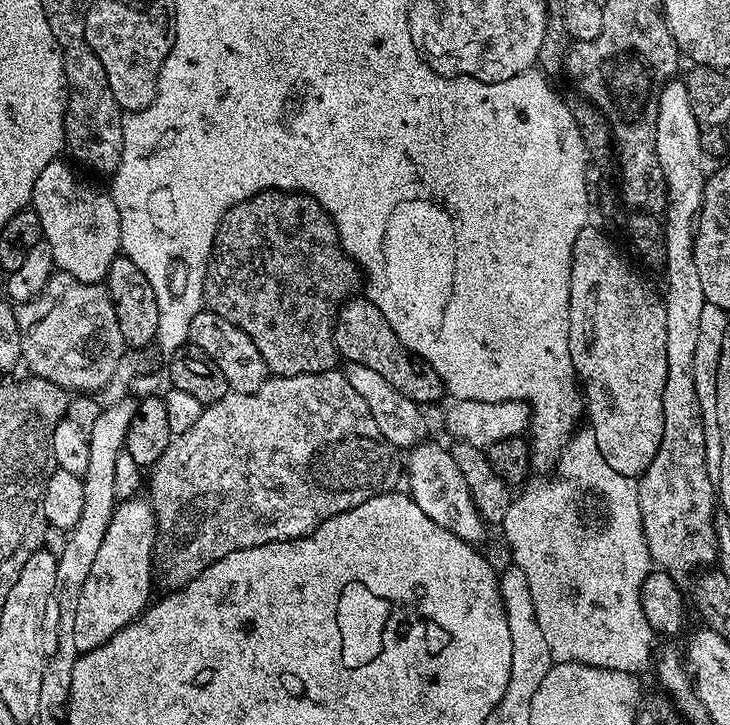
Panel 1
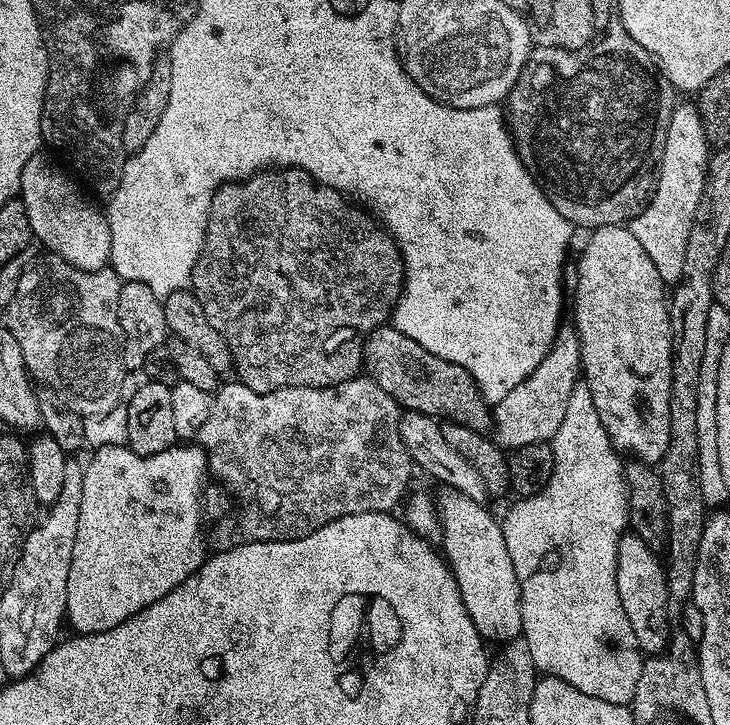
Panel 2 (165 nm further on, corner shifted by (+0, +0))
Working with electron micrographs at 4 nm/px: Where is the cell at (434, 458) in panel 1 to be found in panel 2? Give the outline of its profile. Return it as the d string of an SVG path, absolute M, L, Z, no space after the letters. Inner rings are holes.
M451 490L441 493L436 500L436 510L440 514L440 530L444 540L442 555L458 582L470 622L474 622L485 642L497 640L497 645L503 646L509 640L521 639L523 622L518 574L514 574L514 562L510 562L510 550L506 550L501 521L497 517L495 520L481 501L466 498L466 494Z

